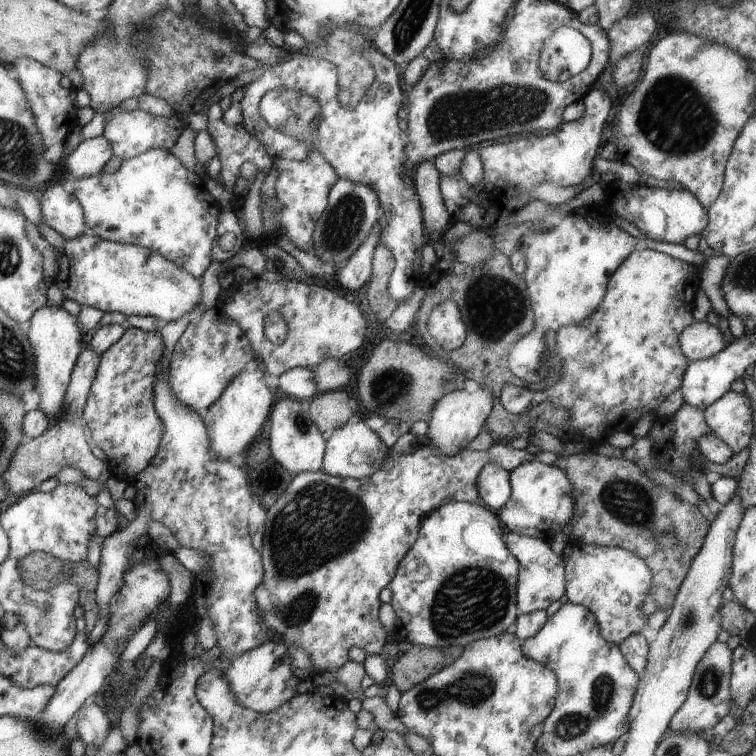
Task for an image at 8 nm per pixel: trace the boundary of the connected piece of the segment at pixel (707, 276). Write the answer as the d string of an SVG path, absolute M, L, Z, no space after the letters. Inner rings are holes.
M710 255L705 258L701 268L703 272L702 290L710 299L714 312L719 317L722 316L722 318L727 320L732 312L726 304L724 293L721 289L721 282L730 261L727 256Z

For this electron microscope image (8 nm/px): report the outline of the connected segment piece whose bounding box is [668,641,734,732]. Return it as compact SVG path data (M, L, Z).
M715 641L710 650L703 656L695 670L695 676L691 688L687 694L687 700L682 704L674 718L670 720L670 731L674 732L700 732L706 728L714 728L733 707L730 675L734 659L734 650L728 644Z

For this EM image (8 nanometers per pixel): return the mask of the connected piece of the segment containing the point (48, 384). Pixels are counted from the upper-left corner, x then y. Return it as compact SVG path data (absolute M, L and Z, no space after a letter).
M46 305L39 308L25 326L35 356L37 391L41 396L40 409L52 419L58 418L66 406L67 388L70 386L78 358L83 352L78 320L72 314L68 314L64 307Z

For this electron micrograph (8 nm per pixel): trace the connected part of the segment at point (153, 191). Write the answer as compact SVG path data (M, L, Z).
M151 148L134 158L123 160L116 172L105 173L102 170L92 176L71 179L67 188L83 206L90 236L152 249L195 277L202 277L211 263L212 237L217 232L218 215L222 208L207 191L205 180L186 169L168 149Z

